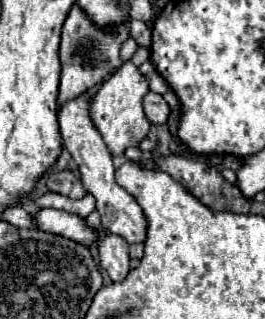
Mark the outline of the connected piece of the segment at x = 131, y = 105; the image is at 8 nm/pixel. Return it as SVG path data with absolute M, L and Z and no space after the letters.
M127 62L121 66L119 72L115 72L115 76L111 76L107 82L103 82L99 86L99 90L95 92L91 104L89 104L89 112L91 112L91 120L97 126L97 130L101 132L111 156L119 156L125 152L125 148L135 146L137 142L141 142L147 132L151 122L147 120L145 112L143 112L143 96L149 92L149 82L147 78L139 72L139 68L133 62Z

